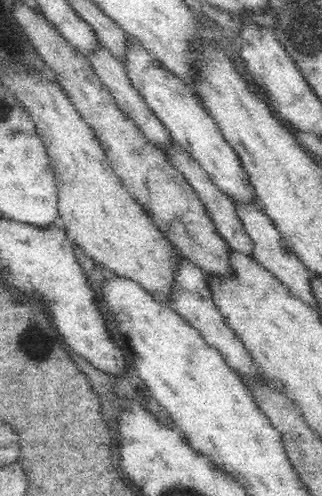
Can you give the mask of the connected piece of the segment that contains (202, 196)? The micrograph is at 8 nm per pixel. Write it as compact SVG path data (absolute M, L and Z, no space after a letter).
M164 138L163 140L154 140L151 142L153 143L154 148L174 166L174 169L177 169L185 177L187 183L193 188L193 191L196 192L196 195L202 202L206 213L214 222L216 231L227 245L251 254L251 239L245 232L240 218L236 215L231 199L228 197L228 193L216 186L216 183L214 183L210 174L200 165L200 162L192 157L190 153L187 153L176 140L173 140L172 138Z

